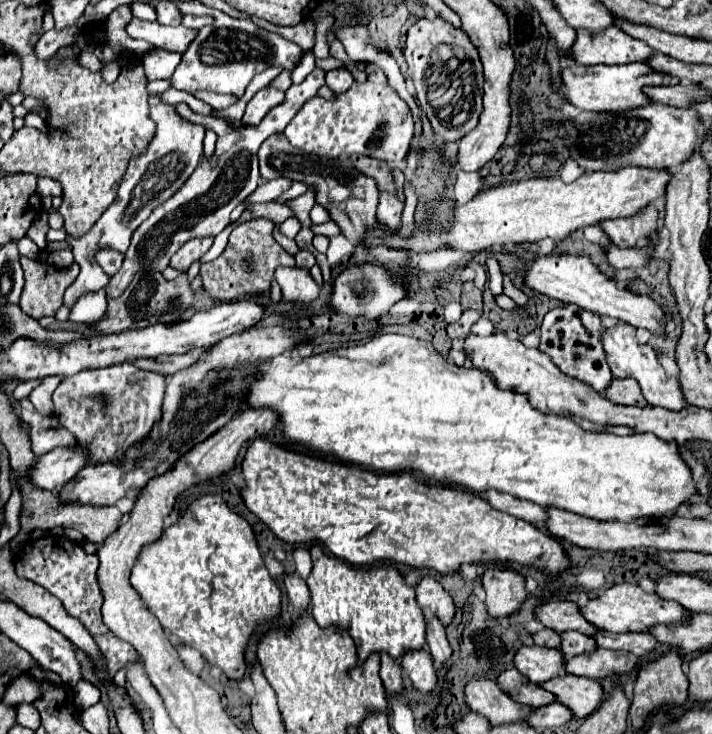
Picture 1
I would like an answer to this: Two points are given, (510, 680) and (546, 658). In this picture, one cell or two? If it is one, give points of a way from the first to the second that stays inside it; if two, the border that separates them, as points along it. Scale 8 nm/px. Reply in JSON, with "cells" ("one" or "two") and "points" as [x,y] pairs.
{"cells":"two","points":[[515,668],[518,669],[518,672],[525,674],[533,683],[538,683],[541,686]]}

